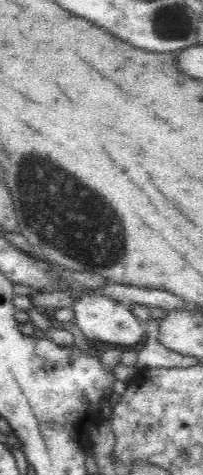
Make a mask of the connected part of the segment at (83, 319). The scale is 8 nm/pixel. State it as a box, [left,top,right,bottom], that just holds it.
[72,291,147,345]

